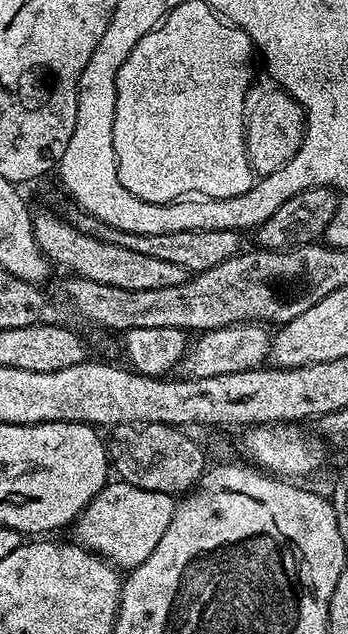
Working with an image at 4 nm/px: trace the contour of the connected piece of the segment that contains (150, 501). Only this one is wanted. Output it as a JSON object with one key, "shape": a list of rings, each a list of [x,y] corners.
{"shape":[[[122,479],[109,482],[80,511],[74,522],[75,543],[103,556],[117,569],[131,570],[154,554],[154,546],[158,546],[162,534],[166,534],[166,526],[170,526],[170,518],[174,518],[176,505],[177,501],[166,493],[142,490]]]}

